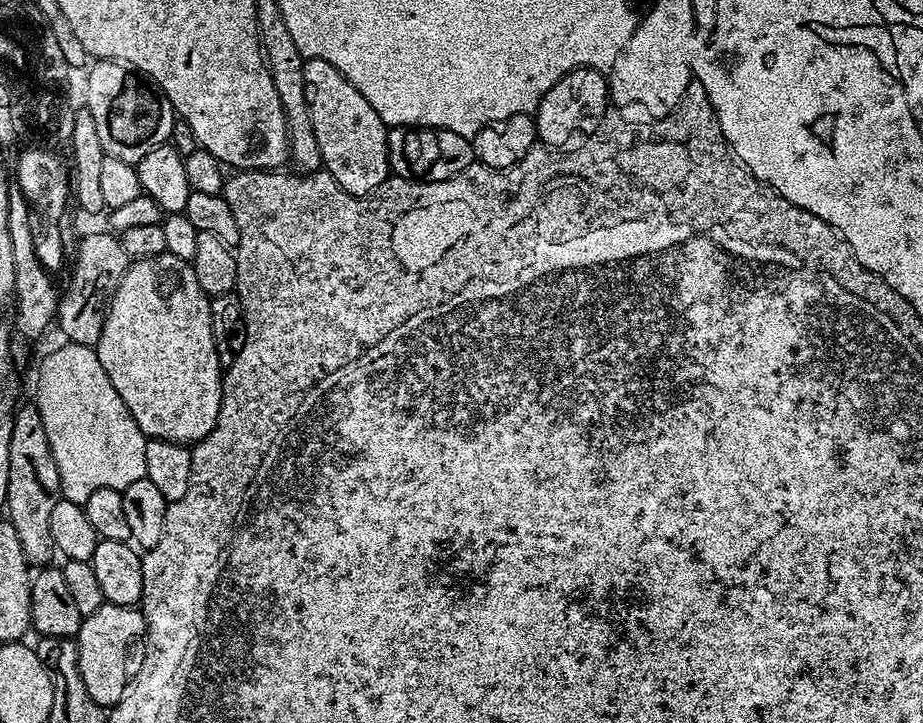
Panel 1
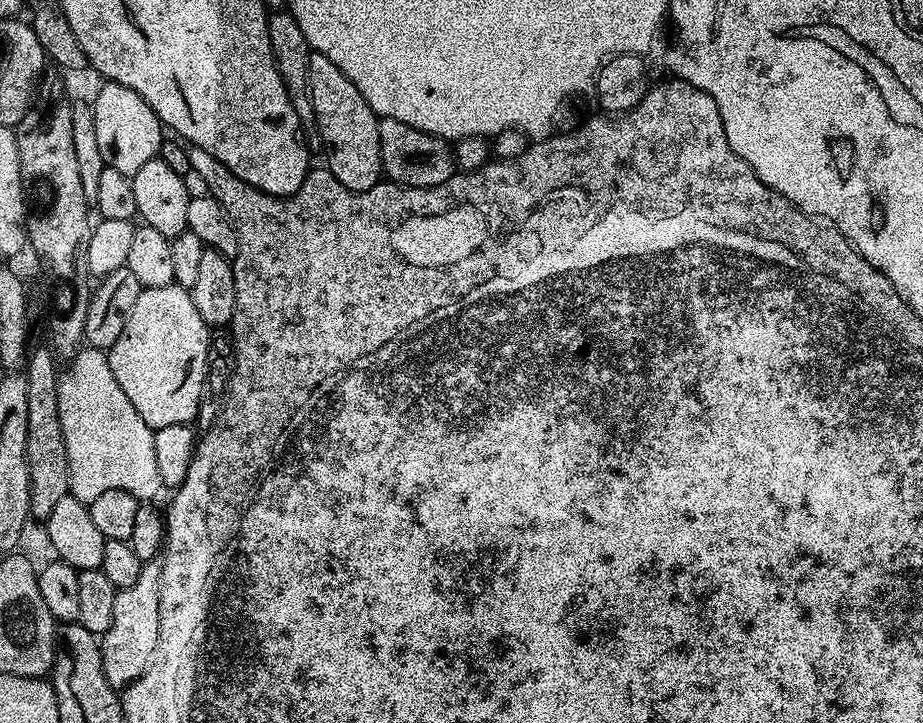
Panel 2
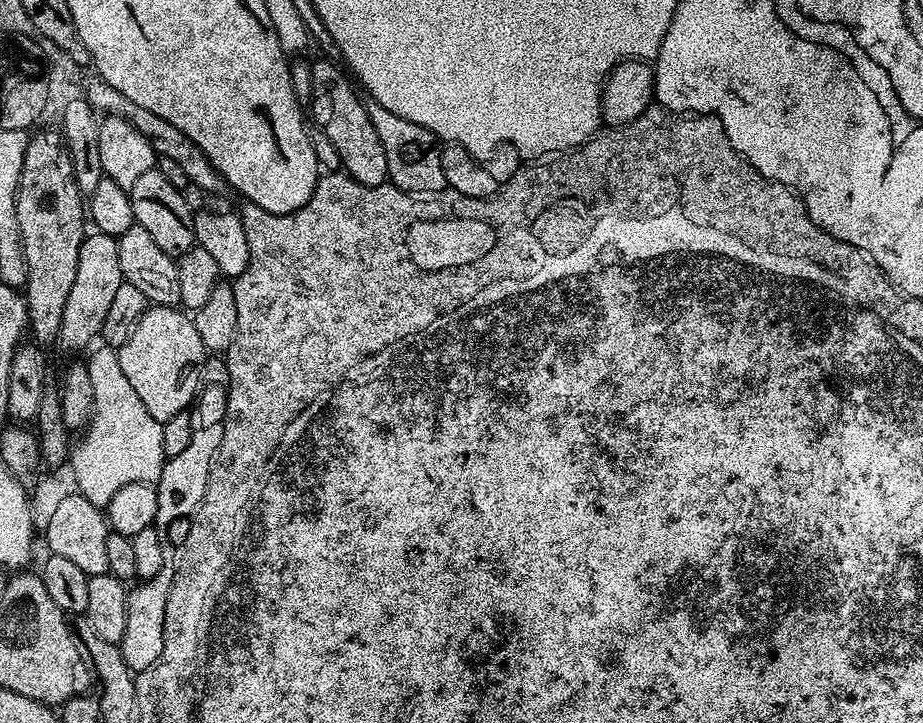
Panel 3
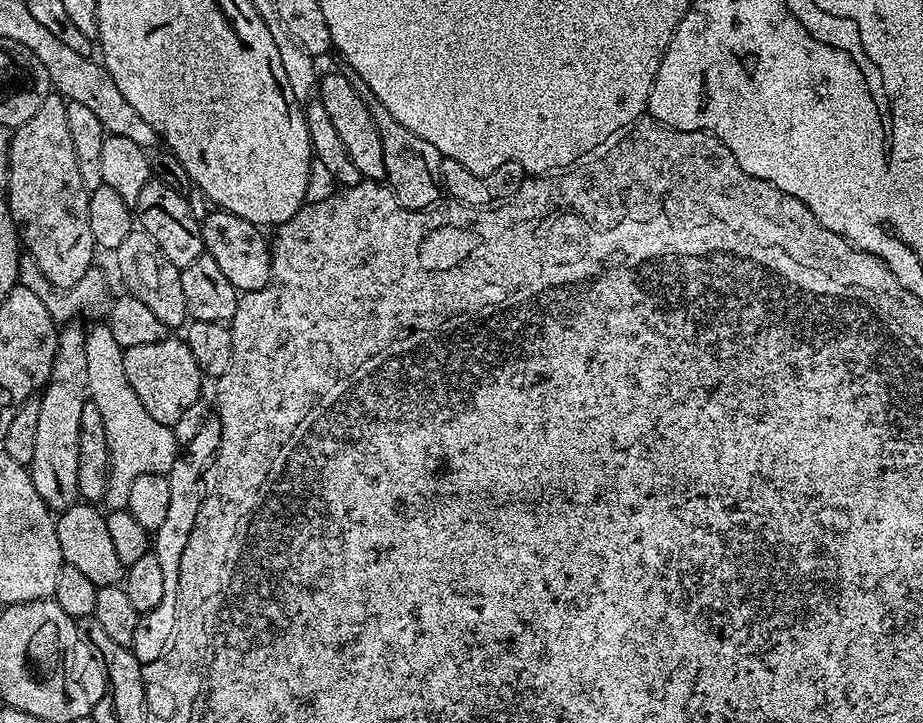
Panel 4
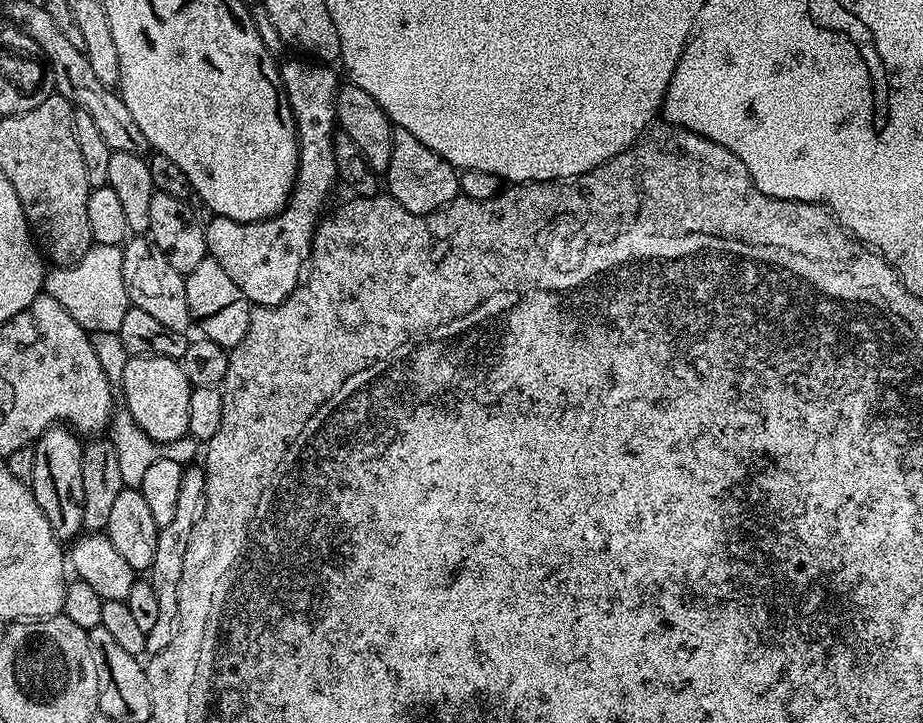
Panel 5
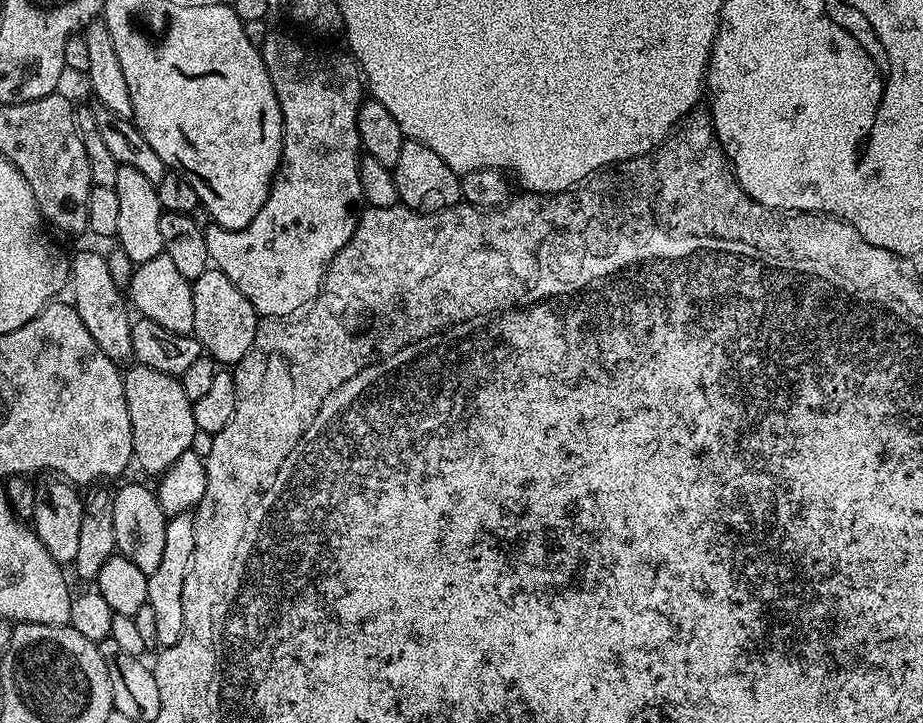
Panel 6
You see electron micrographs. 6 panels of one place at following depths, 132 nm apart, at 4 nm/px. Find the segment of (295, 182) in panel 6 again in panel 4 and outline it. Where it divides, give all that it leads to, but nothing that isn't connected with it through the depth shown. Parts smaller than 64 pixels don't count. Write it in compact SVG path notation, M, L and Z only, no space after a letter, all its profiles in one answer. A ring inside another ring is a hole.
M223 210L209 211L208 217L200 221L200 233L204 243L204 251L218 267L222 274L230 278L237 293L253 292L268 284L272 277L272 250L269 241L257 225L246 222L246 218L238 218L238 214L230 214Z

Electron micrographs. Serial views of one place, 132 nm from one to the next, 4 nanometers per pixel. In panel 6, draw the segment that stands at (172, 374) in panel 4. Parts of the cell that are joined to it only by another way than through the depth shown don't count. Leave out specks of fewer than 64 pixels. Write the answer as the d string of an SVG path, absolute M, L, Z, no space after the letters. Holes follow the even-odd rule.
M133 363L129 372L123 373L124 393L126 394L126 410L130 410L130 430L132 431L132 455L135 463L140 463L144 472L153 478L167 472L170 465L178 462L182 454L189 452L194 434L198 431L192 413L193 401L186 398L186 390L182 390L179 379L170 374L162 374L158 370L150 370L145 364Z

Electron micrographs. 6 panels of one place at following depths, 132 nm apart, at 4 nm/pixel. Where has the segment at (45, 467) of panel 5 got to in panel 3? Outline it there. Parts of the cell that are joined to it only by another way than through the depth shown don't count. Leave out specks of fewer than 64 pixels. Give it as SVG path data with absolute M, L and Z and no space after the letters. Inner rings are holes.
M97 231L85 235L78 254L78 274L74 274L74 286L70 286L70 295L66 298L66 310L62 310L58 344L68 352L76 352L100 336L102 322L106 322L106 314L114 303L118 286L125 283L122 262L118 262L116 241L117 237Z

